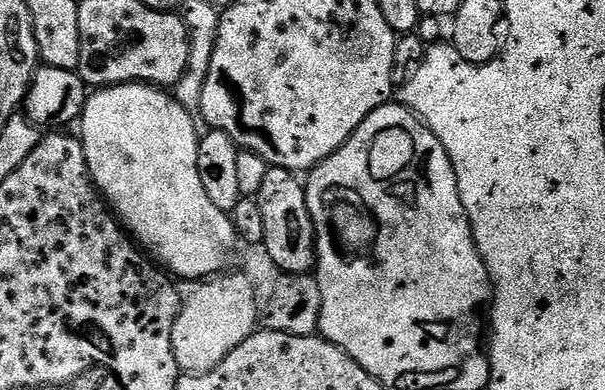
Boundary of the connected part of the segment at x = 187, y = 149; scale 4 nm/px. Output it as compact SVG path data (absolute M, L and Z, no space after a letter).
M140 83L111 85L90 92L79 118L79 140L98 193L134 242L174 278L199 281L218 276L228 266L225 264L233 253L235 234L230 214L219 211L207 199L207 191L203 191L197 158L199 138L191 124L191 115L180 106L176 96L168 97L165 93L168 92L164 88Z

